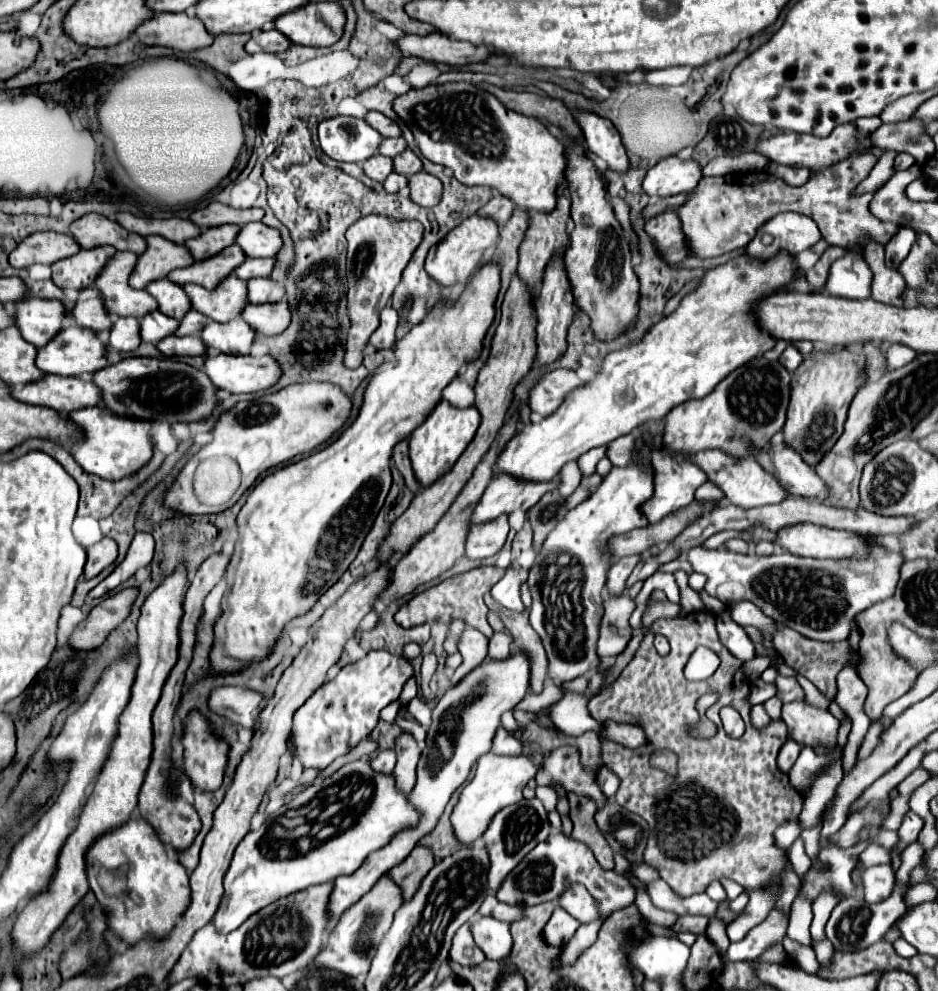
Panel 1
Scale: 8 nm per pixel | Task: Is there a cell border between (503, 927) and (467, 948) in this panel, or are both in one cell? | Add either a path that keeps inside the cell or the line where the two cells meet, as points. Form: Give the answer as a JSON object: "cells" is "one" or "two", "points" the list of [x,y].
{"cells":"two","points":[[471,922],[472,937],[474,938],[476,945],[478,945],[478,947],[484,952],[486,960]]}

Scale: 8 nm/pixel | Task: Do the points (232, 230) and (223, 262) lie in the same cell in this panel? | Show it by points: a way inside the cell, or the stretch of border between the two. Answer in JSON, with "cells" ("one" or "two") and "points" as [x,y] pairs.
{"cells":"two","points":[[195,261],[203,261],[204,259],[215,257],[218,253],[223,252],[224,249],[227,249],[236,242]]}

